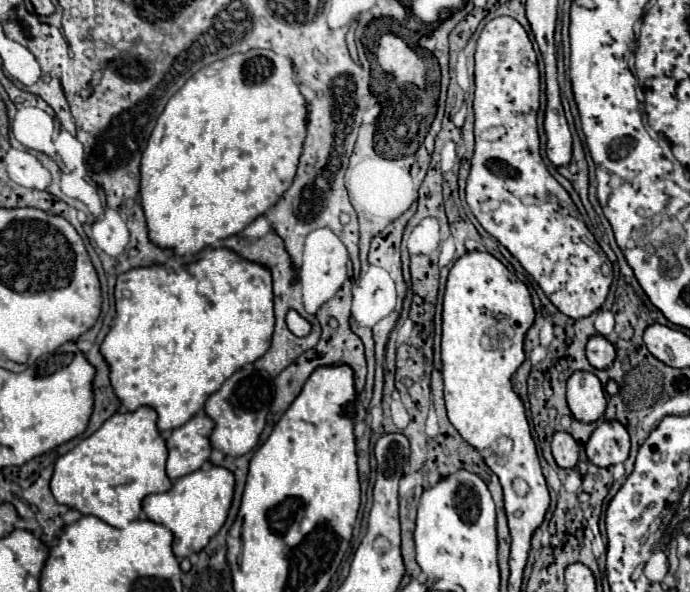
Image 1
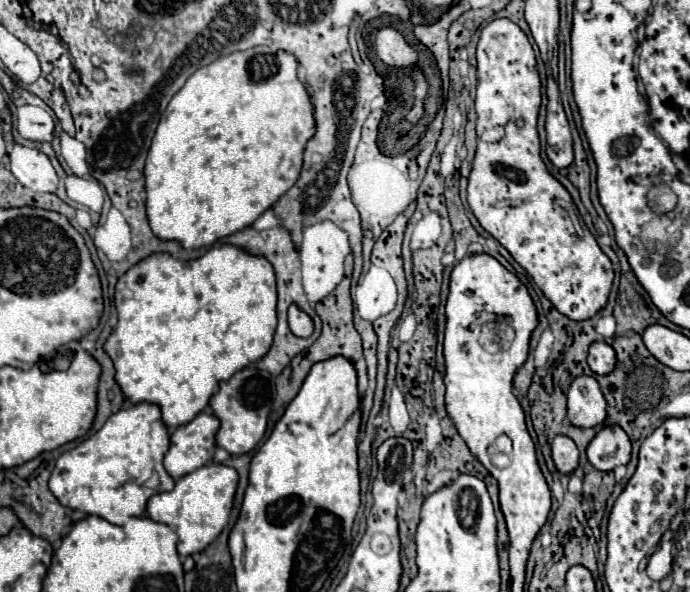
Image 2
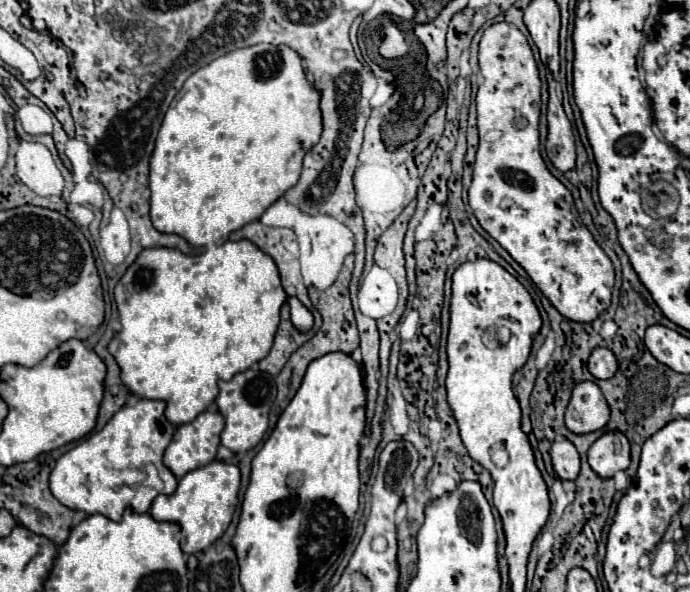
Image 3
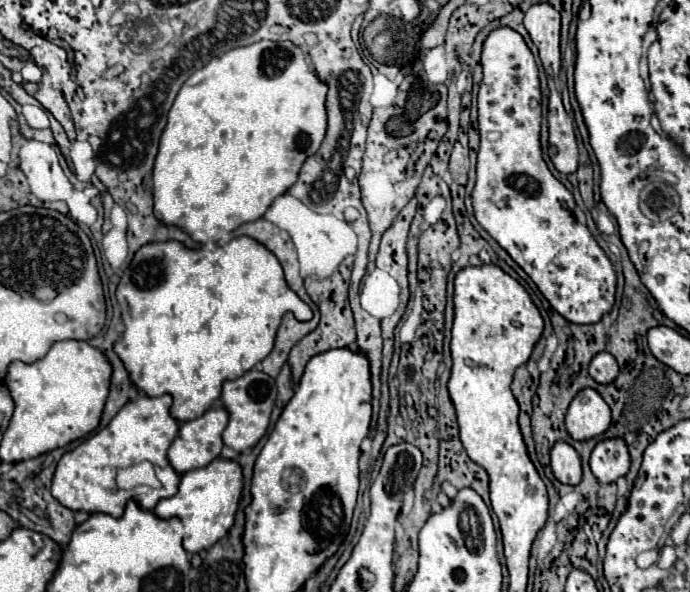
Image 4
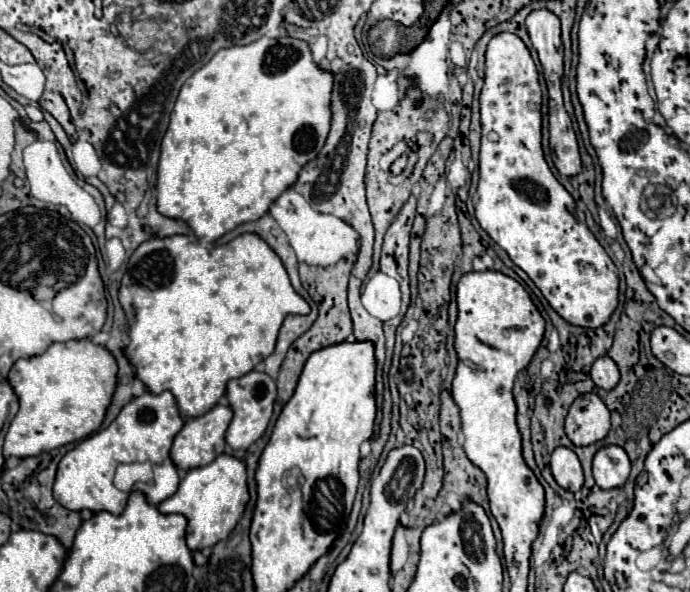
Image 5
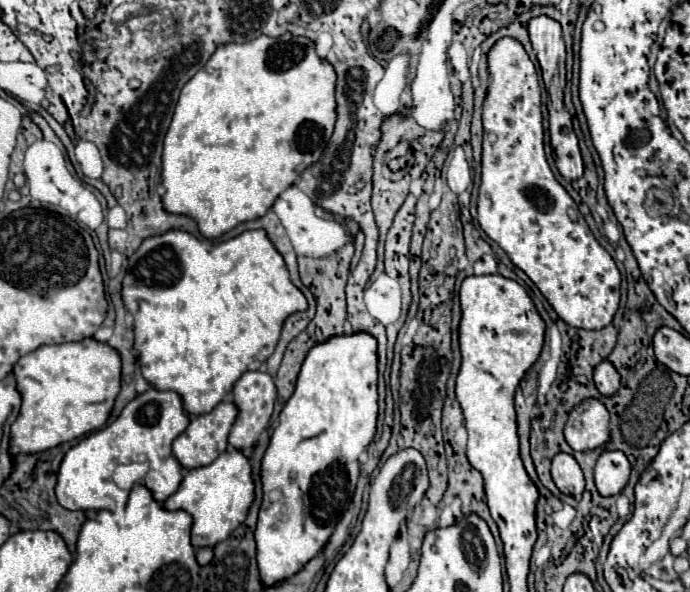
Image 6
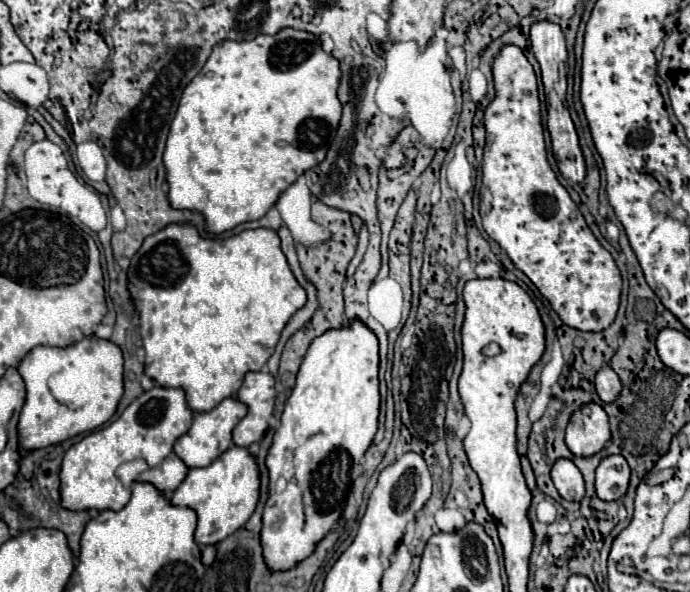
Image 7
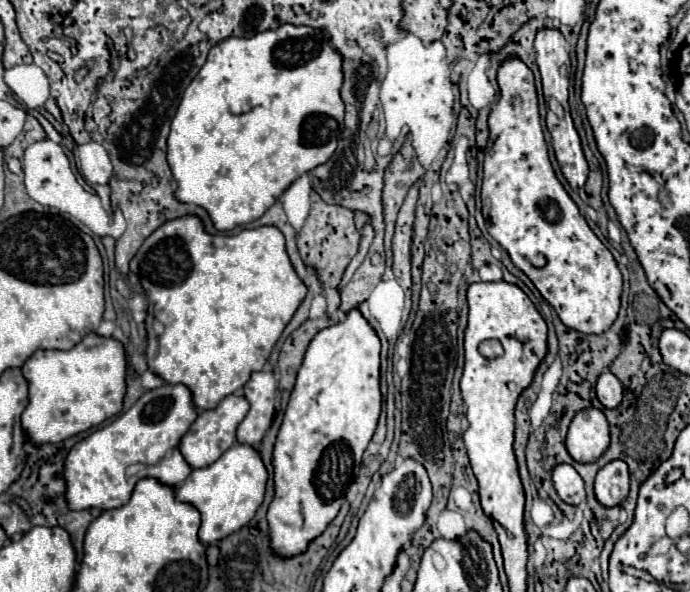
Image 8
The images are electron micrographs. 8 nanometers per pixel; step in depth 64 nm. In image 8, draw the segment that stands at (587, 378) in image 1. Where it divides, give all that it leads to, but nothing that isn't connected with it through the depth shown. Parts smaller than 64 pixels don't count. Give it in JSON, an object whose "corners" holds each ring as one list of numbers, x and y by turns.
{"corners":[[586,408,578,412,570,424,566,436,568,454,580,462,590,464,596,462,610,444,610,430,606,416,596,408]]}

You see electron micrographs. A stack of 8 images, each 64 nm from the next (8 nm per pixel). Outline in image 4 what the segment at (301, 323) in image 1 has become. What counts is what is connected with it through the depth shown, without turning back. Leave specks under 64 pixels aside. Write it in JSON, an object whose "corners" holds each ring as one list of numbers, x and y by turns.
{"corners":[[240,236,240,238,234,238,230,240,226,246,218,246,216,250,206,250,206,248,198,248,198,250,192,250,192,248,186,248,182,242,178,240,168,240,168,242,150,242,150,244,144,244,132,258,128,270,124,272,124,276,120,278,120,284,118,284,118,290,116,290,116,300,120,304,120,310,122,310,122,320,124,320,124,334,122,338,114,344,114,350,116,354,120,356,120,360,124,362,126,370,130,372,130,380,136,388,140,388,142,392,146,392,148,396,162,396,162,394,170,394,172,396,172,416,178,420,178,422,186,422,186,420,194,420,198,416,202,416,222,394,222,384,226,380,234,380,242,374,246,374,248,370,252,370,258,362,262,362,274,348,274,336,276,336,276,330,280,326,280,320,286,312,292,312,298,320,310,320,312,318,312,310,310,306,298,298,298,294,294,290,288,288,286,284,286,278,284,278,284,272,282,272,282,266,278,264,278,258,264,246,264,244,258,244,254,238,250,236]]}

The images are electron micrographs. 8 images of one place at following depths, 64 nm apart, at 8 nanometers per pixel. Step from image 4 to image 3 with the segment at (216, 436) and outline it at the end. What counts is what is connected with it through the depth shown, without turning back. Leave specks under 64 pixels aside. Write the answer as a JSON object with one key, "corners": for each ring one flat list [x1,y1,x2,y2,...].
{"corners":[[216,410,202,412,196,420,176,428,176,434,166,448,164,464,176,478,182,478,194,468,202,468,216,458,224,418]]}

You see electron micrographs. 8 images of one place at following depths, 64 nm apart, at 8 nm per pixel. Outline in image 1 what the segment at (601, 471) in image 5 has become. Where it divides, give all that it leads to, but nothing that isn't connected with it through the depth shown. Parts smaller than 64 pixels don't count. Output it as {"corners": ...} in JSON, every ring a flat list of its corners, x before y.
{"corners":[[600,420,598,428,590,436,586,444,586,456,590,462,608,468,614,464,622,464,630,454,630,438,622,424]]}

